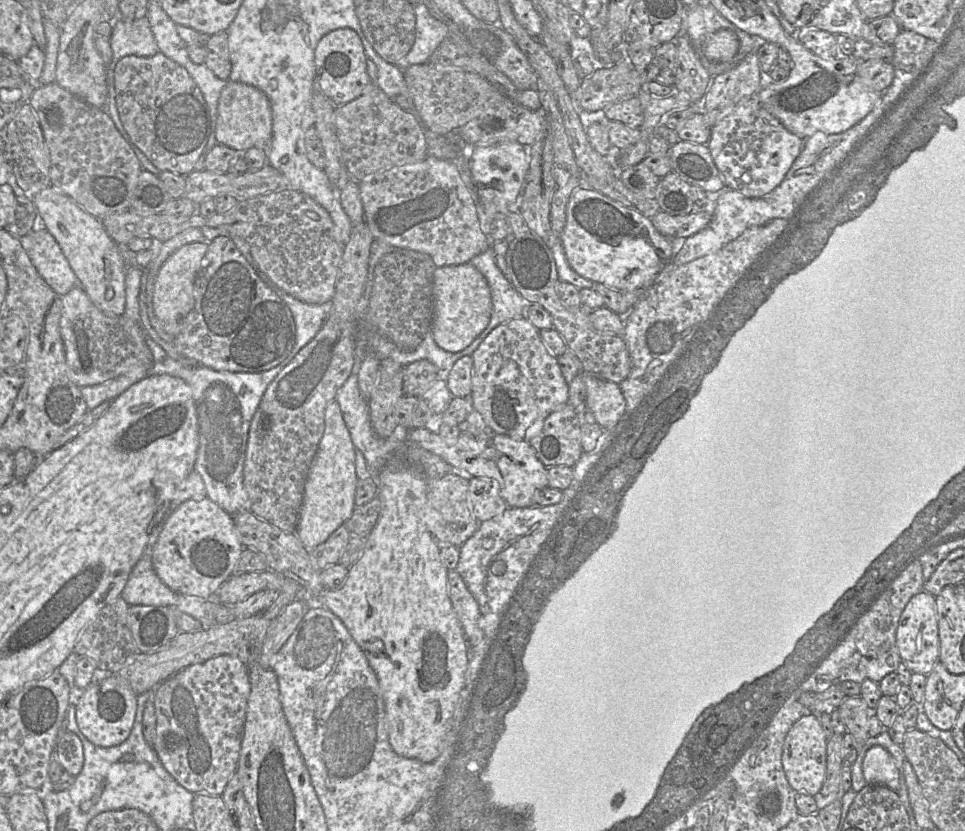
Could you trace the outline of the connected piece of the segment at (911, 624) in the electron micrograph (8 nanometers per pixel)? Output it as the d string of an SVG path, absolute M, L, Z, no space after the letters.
M921 591L904 608L896 630L896 645L903 662L912 673L928 675L939 661L939 634L935 596Z

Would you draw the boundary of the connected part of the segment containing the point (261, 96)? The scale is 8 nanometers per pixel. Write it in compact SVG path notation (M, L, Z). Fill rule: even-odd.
M229 81L226 84L226 86L222 89L220 97L219 97L219 101L218 101L218 113L217 113L217 121L216 121L216 141L217 143L225 145L235 150L238 154L241 154L247 149L252 148L252 147L261 148L266 152L266 161L267 161L267 152L270 147L271 138L272 138L272 112L271 112L270 103L269 103L267 96L261 90L259 90L258 88L254 86L244 84L241 82Z

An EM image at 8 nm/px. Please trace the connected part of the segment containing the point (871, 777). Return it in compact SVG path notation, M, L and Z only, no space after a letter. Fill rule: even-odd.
M874 745L867 750L862 762L867 784L885 785L894 791L900 786L900 771L892 755L882 746Z

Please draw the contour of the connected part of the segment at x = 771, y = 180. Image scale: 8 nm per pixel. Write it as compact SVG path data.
M756 96L738 103L711 127L707 143L726 188L757 198L776 188L799 155L803 141L790 132L759 102Z

